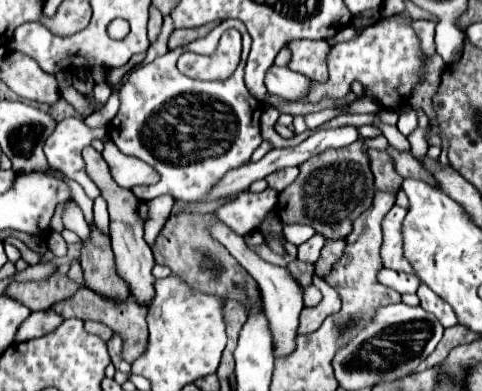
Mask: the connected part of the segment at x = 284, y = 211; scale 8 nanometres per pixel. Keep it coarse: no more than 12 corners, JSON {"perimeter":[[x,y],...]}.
{"perimeter":[[365,146],[301,164],[281,222],[345,238],[373,202]]}

